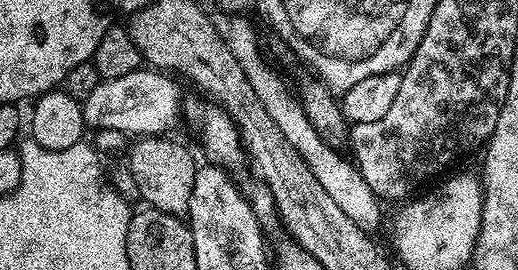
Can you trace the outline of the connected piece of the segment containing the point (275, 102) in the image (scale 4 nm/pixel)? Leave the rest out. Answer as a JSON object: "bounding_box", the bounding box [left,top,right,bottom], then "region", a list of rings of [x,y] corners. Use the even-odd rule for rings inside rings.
{"bounding_box":[220,17,383,233],"region":[[[246,17],[227,19],[230,20],[224,25],[222,23],[220,27],[222,39],[243,67],[248,81],[251,82],[252,88],[260,97],[260,101],[263,102],[269,116],[276,121],[277,128],[280,129],[293,149],[296,149],[300,157],[304,157],[304,161],[308,161],[308,169],[312,169],[312,173],[316,173],[316,181],[320,181],[322,188],[328,192],[328,197],[332,197],[332,201],[336,201],[337,207],[360,230],[374,233],[374,230],[382,223],[383,204],[378,195],[372,193],[368,181],[364,181],[364,177],[358,172],[358,168],[354,166],[353,162],[347,156],[345,159],[341,150],[328,146],[320,137],[320,133],[316,133],[316,129],[312,129],[312,121],[308,121],[295,92],[293,95],[292,92],[288,91],[281,77],[262,60],[262,55],[258,52],[258,35],[254,32],[253,25],[246,20]]]}

